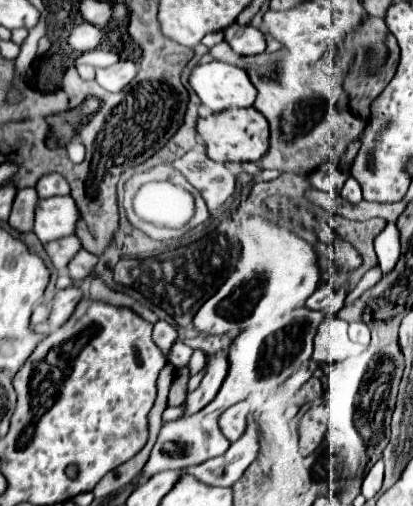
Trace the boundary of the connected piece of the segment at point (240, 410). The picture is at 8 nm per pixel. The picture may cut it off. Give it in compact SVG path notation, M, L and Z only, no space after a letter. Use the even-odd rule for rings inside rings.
M240 401L236 405L232 405L230 409L226 409L220 417L220 427L224 431L224 435L230 441L236 441L238 437L242 437L242 433L246 431L246 415L250 411L248 401Z

